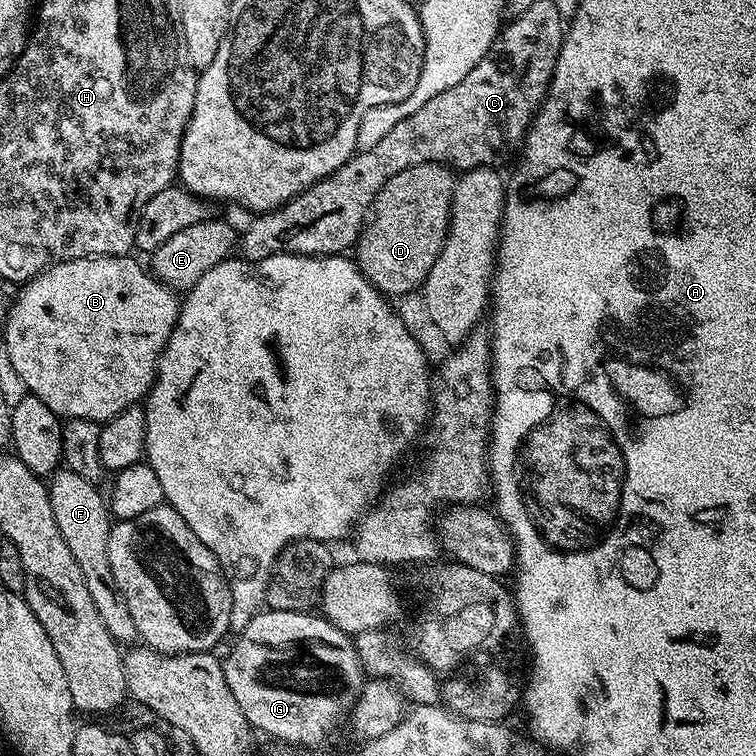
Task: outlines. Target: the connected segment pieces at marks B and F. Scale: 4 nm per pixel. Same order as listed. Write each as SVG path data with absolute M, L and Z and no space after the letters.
M132 254L127 256L83 256L66 262L49 264L33 280L27 281L17 291L21 292L17 294L16 300L14 296L14 299L9 303L8 317L2 326L4 352L8 355L8 360L12 363L17 378L28 387L25 389L31 395L37 396L42 402L46 402L46 406L50 406L50 410L55 416L64 420L73 420L74 418L86 418L97 422L112 420L118 413L139 405L147 397L149 390L152 389L152 381L156 378L156 363L160 361L160 355L170 338L172 327L176 325L176 320L180 317L182 300L177 293L165 286L157 276L153 276L145 265L143 268L134 257L135 255Z
M66 467L53 472L47 485L58 530L62 530L62 538L66 538L70 554L74 554L74 562L78 562L78 570L82 570L82 578L86 578L86 590L90 590L90 599L94 601L102 622L106 622L106 630L110 630L117 644L131 645L137 639L134 618L130 618L130 606L126 606L126 598L122 598L118 582L114 582L114 570L110 570L108 543L114 517L105 493L103 496L93 481L82 478L82 474L74 474L74 470Z

